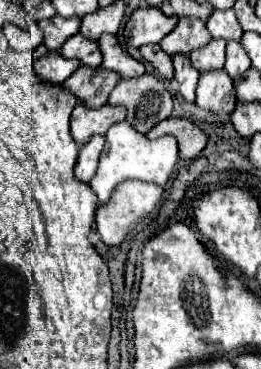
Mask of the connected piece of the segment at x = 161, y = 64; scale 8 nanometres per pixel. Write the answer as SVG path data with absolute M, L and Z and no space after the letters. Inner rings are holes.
M141 46L141 56L167 80L173 78L173 64L171 58L161 50L161 46Z

